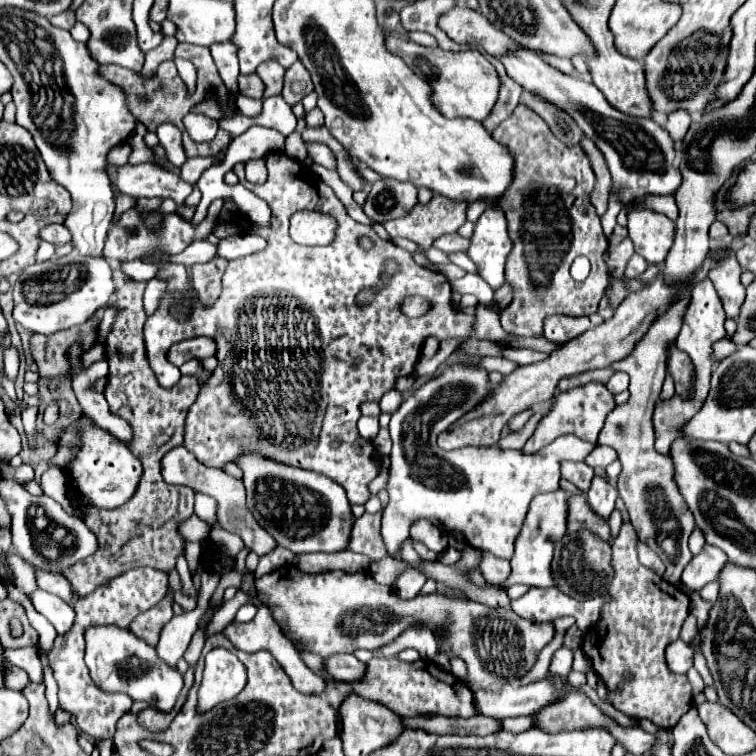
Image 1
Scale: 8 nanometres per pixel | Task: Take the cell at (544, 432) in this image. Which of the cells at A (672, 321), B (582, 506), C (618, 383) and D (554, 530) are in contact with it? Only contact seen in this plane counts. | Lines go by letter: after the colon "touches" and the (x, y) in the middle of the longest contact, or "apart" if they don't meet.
A: touches (603, 423)
B: apart
C: touches (609, 390)
D: apart

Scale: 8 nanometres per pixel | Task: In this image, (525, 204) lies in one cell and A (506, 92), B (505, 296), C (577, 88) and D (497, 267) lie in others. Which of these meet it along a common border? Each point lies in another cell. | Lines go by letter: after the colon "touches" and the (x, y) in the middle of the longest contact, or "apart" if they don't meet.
A: touches (507, 118)
B: touches (512, 292)
C: touches (602, 230)
D: touches (508, 236)

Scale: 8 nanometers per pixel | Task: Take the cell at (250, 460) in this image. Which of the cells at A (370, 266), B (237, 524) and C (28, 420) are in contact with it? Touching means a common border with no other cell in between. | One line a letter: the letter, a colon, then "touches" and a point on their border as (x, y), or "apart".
A: touches (299, 467)
B: touches (253, 514)
C: apart

